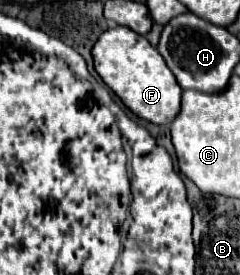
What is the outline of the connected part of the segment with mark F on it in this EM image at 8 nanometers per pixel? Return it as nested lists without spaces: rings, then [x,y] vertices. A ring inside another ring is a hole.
[[[109,28],[93,46],[93,62],[101,80],[119,96],[119,100],[139,118],[151,124],[171,124],[181,110],[181,86],[167,68],[163,56],[145,36],[129,28]]]

